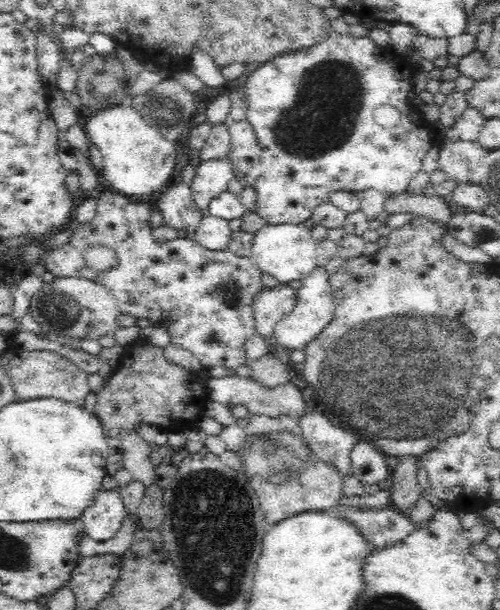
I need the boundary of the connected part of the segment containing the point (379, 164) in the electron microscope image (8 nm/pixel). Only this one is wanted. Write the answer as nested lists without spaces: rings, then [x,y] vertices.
[[[334,29],[330,31],[326,40],[309,48],[300,48],[295,52],[280,56],[278,59],[267,61],[264,66],[253,72],[247,80],[251,98],[249,120],[256,129],[258,142],[262,147],[261,161],[263,164],[262,177],[254,188],[258,199],[256,212],[270,225],[278,223],[298,224],[311,218],[314,208],[326,203],[326,195],[332,190],[348,190],[356,193],[366,190],[366,188],[376,188],[387,197],[406,192],[411,180],[418,176],[422,170],[428,150],[434,145],[434,139],[430,137],[428,130],[424,126],[420,126],[418,122],[414,122],[414,116],[410,112],[410,104],[406,99],[408,92],[413,90],[412,77],[415,73],[413,65],[408,60],[398,58],[388,46],[378,46],[369,35],[354,36],[350,31],[339,33]]]

